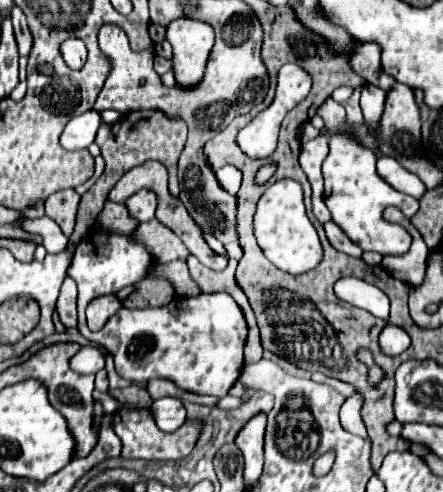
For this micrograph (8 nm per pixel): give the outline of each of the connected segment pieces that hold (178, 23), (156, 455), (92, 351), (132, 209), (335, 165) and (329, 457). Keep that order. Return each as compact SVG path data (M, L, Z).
M179 17L167 27L165 39L173 47L173 57L155 59L155 71L163 75L173 67L175 79L181 87L199 83L213 45L213 29L203 21Z
M119 409L113 417L113 429L117 437L123 443L121 455L131 459L131 457L141 457L141 459L183 459L189 455L193 449L197 437L199 437L199 425L195 423L185 423L173 433L163 433L157 425L155 419L151 417L149 409Z
M85 345L81 347L73 357L71 357L71 369L77 373L97 373L101 371L105 365L103 353L93 347L93 345Z
M143 189L143 191L135 193L135 195L129 197L125 203L127 203L129 215L131 215L135 221L139 221L139 223L151 221L151 219L155 217L157 199L155 199L155 193L149 191L149 189Z
M333 135L329 139L329 155L323 163L325 179L325 203L333 221L345 231L345 235L357 243L363 251L375 251L381 255L403 255L411 245L411 235L395 223L383 221L385 207L397 207L405 217L411 217L419 209L419 201L411 195L399 193L375 171L375 155L363 149L351 135Z
M325 453L323 457L319 457L319 459L315 461L315 465L313 465L313 473L315 473L315 475L325 475L325 473L331 469L333 459L335 459L333 453Z

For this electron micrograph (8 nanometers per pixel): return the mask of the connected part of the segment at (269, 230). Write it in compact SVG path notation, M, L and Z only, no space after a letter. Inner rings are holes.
M281 179L265 189L261 199L257 201L253 217L253 233L265 257L281 271L305 273L317 267L323 257L317 231L305 213L301 185L293 179Z

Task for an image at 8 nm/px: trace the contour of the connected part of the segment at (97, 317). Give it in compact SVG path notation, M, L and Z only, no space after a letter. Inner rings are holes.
M101 295L97 299L93 299L89 305L87 305L87 325L89 329L95 329L99 331L105 321L117 311L121 309L121 301L115 297L115 295Z

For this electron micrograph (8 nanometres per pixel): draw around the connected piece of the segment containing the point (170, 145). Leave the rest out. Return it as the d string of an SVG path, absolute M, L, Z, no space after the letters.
M155 109L155 111L131 111L129 115L123 115L115 123L101 123L99 133L95 137L95 143L101 149L101 157L105 159L105 171L97 179L97 183L81 197L75 231L71 235L71 245L79 245L81 239L91 231L95 217L103 209L103 203L107 201L109 191L115 187L115 183L123 177L125 171L131 167L141 165L147 159L159 159L167 171L169 171L169 193L173 197L179 197L179 183L175 173L175 161L179 159L179 153L183 151L183 141L187 139L187 125L181 117L171 117L169 113Z

